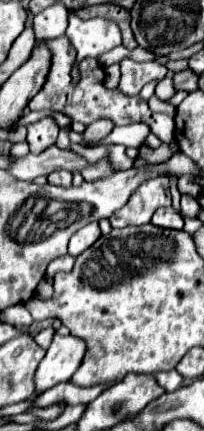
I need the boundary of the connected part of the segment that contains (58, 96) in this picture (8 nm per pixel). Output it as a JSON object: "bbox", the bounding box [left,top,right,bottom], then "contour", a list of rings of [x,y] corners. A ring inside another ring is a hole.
{"bbox":[28,36,174,144],"contour":[[[66,36],[54,38],[54,40],[46,40],[44,42],[50,52],[52,52],[52,68],[48,74],[46,84],[42,86],[42,90],[28,102],[30,110],[54,110],[54,112],[62,112],[64,116],[68,116],[72,122],[82,122],[82,124],[92,124],[100,118],[110,118],[116,126],[124,126],[124,124],[132,124],[132,122],[144,122],[150,126],[150,132],[156,134],[162,142],[170,144],[174,138],[174,118],[168,114],[160,114],[160,112],[152,112],[148,108],[148,104],[140,98],[140,96],[126,96],[120,90],[106,90],[104,88],[104,70],[100,68],[100,64],[94,58],[84,58],[78,64],[80,70],[80,80],[78,84],[72,84],[72,68],[76,62],[76,50],[74,46],[68,42]]]}

